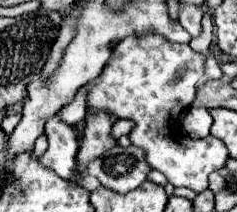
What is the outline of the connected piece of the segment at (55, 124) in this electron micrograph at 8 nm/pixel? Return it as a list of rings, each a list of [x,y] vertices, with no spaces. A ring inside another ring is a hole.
[[[56,115],[46,123],[46,137],[48,149],[42,155],[42,163],[56,171],[58,177],[80,183],[82,177],[76,173],[76,153],[78,153],[78,139],[70,125],[62,123]]]

